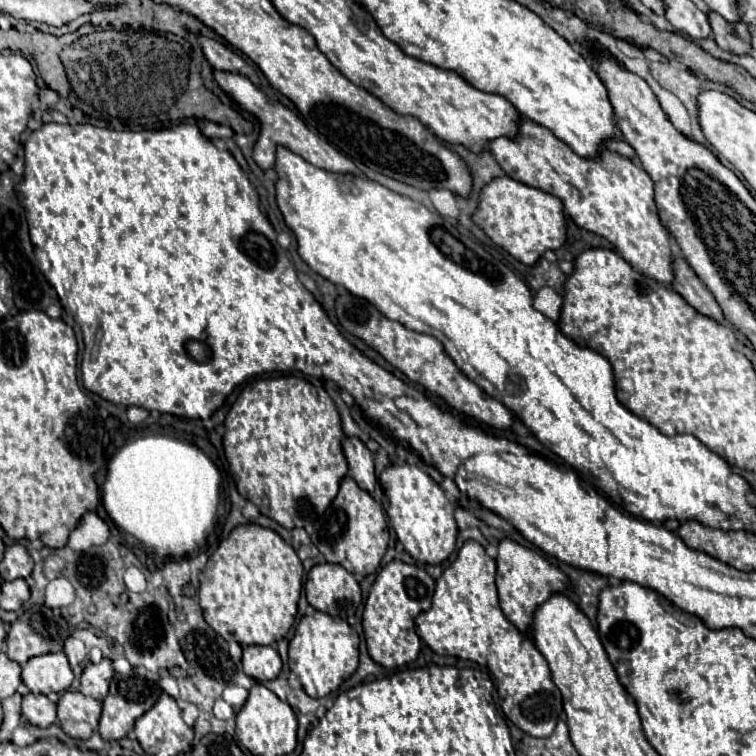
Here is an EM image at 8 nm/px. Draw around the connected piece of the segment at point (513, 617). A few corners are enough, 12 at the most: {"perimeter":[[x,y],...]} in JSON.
{"perimeter":[[498,543],[500,607],[528,635],[534,609],[566,589],[540,553]]}

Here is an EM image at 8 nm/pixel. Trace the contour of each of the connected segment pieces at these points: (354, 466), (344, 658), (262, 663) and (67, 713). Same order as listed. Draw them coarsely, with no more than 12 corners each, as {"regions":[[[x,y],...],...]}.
{"regions":[[[356,437],[342,443],[348,476],[372,493],[378,482],[374,455]],[[304,617],[288,649],[310,697],[356,671],[358,633],[344,619]],[[244,647],[244,673],[256,681],[276,679],[282,659],[274,647]],[[78,691],[62,693],[58,723],[68,737],[90,739],[102,703]]]}

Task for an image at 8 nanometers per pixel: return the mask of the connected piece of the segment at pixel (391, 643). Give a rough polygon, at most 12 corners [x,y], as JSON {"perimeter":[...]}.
{"perimeter":[[390,561],[364,607],[370,657],[386,669],[420,651],[414,619],[434,579]]}

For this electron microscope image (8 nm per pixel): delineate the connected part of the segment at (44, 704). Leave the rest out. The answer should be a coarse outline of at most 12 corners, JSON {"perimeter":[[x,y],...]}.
{"perimeter":[[28,693],[22,715],[30,725],[50,727],[56,703],[46,695]]}

